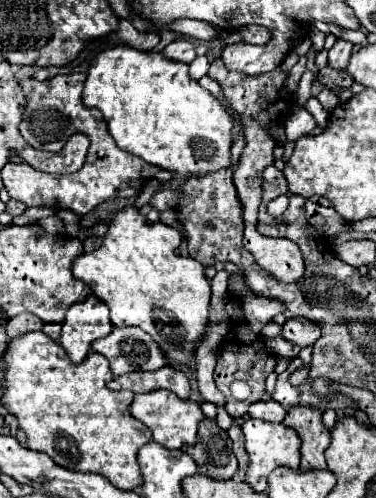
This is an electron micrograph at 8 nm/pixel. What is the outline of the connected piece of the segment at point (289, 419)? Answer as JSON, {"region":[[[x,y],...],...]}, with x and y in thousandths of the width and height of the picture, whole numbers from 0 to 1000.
{"region":[[[787,809],[787,817],[766,821],[755,853],[793,865],[803,882],[798,942],[867,942],[862,906],[878,894],[878,865],[856,849],[856,825]]]}

